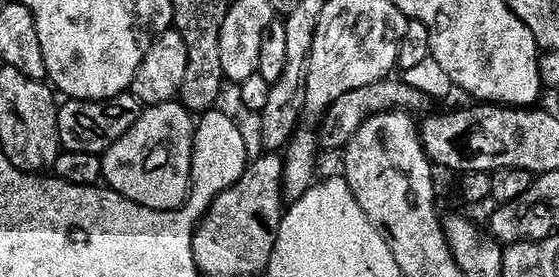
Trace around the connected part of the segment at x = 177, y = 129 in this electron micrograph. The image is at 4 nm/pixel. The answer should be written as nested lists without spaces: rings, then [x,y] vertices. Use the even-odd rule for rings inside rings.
[[[181,102],[147,107],[136,126],[132,126],[132,130],[128,130],[128,134],[124,134],[124,138],[115,142],[101,157],[103,181],[125,200],[136,202],[153,212],[177,212],[186,203],[192,187],[195,127],[195,117]]]

